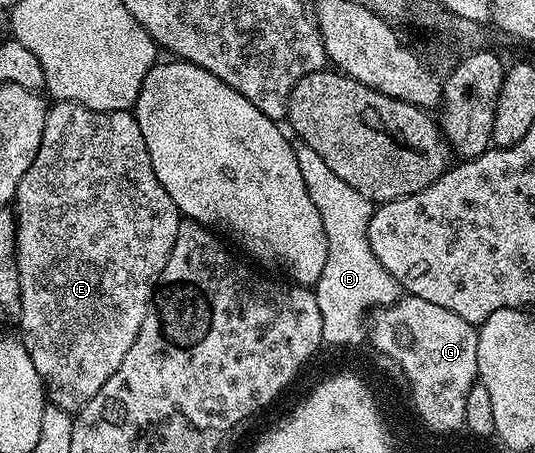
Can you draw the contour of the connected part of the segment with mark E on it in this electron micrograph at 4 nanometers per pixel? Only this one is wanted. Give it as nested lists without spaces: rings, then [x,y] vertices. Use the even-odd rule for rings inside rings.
[[[70,100],[56,101],[46,111],[39,154],[35,154],[35,162],[27,166],[27,174],[23,174],[19,182],[16,204],[17,269],[21,290],[19,336],[27,354],[31,354],[31,362],[35,362],[35,370],[39,370],[39,378],[45,383],[52,407],[76,414],[83,406],[87,406],[87,402],[91,402],[91,398],[95,398],[95,394],[99,394],[99,390],[103,390],[103,382],[107,382],[107,378],[111,378],[111,374],[119,370],[123,358],[127,358],[127,350],[131,350],[131,342],[139,338],[139,328],[143,326],[143,318],[147,318],[149,306],[153,302],[153,289],[157,287],[157,280],[163,274],[163,266],[167,266],[167,258],[171,258],[171,248],[175,246],[175,238],[179,234],[183,217],[177,211],[171,194],[167,194],[159,178],[155,178],[155,166],[151,166],[151,154],[147,154],[147,142],[143,142],[143,130],[139,130],[136,115],[132,111],[91,110]]]

